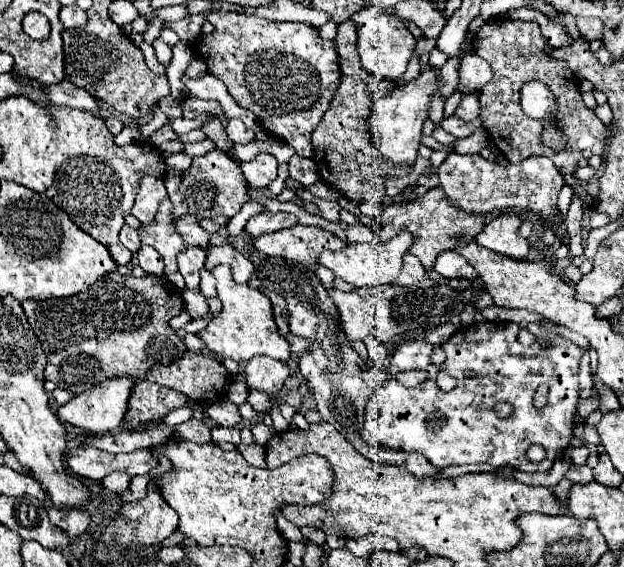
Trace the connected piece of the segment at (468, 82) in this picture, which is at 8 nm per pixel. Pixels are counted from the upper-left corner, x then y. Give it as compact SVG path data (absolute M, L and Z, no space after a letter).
M468 53L462 57L460 63L460 83L458 89L462 93L480 93L480 89L492 79L492 69L490 63L478 57L476 53Z

